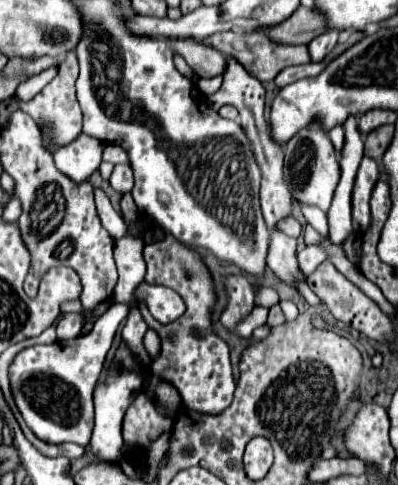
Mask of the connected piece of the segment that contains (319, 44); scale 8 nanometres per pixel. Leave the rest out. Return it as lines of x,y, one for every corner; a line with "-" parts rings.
329,31
329,33
323,33
323,35
319,35
319,37
315,37
307,47
309,47
309,53
311,53
311,61
315,61
315,63
319,63
319,61
323,61
331,51
333,51
333,47
335,47
335,43
337,43
337,31

